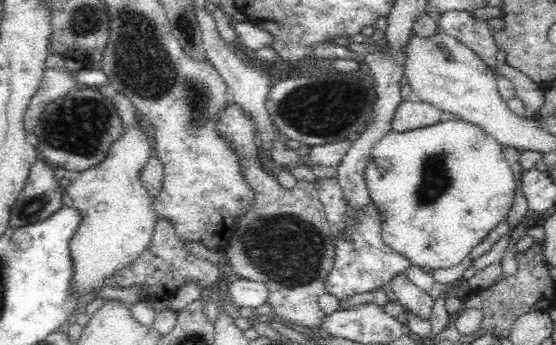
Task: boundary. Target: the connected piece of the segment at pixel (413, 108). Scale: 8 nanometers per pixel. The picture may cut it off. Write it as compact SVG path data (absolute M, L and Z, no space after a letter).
M402 100L395 108L391 128L394 132L418 130L440 122L441 110L420 100Z

